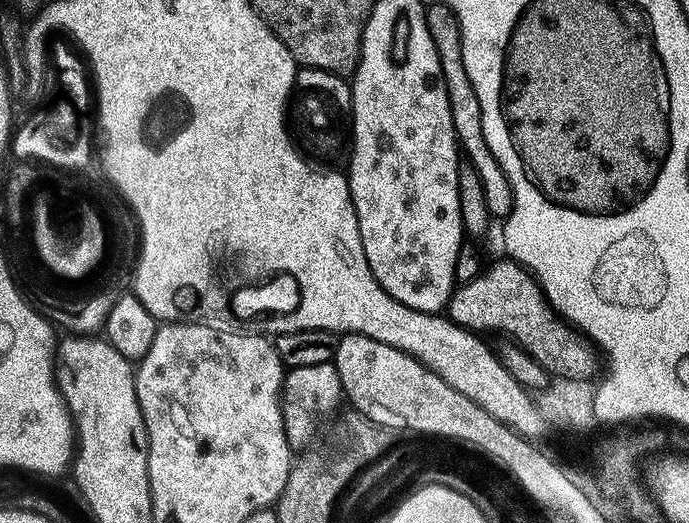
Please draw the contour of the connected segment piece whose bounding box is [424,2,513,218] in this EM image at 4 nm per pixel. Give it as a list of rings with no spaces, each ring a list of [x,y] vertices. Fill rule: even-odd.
[[[442,2],[427,5],[424,17],[426,26],[430,30],[430,38],[434,38],[434,50],[438,50],[438,62],[442,66],[442,74],[448,91],[450,114],[456,131],[456,143],[463,159],[474,166],[478,178],[482,179],[482,186],[486,193],[487,208],[493,217],[506,218],[512,212],[513,190],[506,170],[494,158],[490,146],[486,146],[486,134],[482,130],[482,106],[478,102],[478,94],[474,90],[474,82],[470,82],[470,74],[466,74],[466,62],[462,62],[462,34],[460,23]]]

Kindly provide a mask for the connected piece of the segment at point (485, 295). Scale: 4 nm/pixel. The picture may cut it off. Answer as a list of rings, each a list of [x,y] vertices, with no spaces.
[[[511,258],[496,260],[492,265],[485,267],[479,276],[469,284],[459,285],[448,300],[446,315],[459,328],[466,328],[470,332],[485,334],[484,332],[501,332],[509,336],[513,345],[519,346],[528,353],[532,359],[538,361],[553,377],[589,380],[596,372],[596,356],[598,352],[590,343],[587,336],[580,335],[544,297],[544,290],[536,277],[522,264]]]

